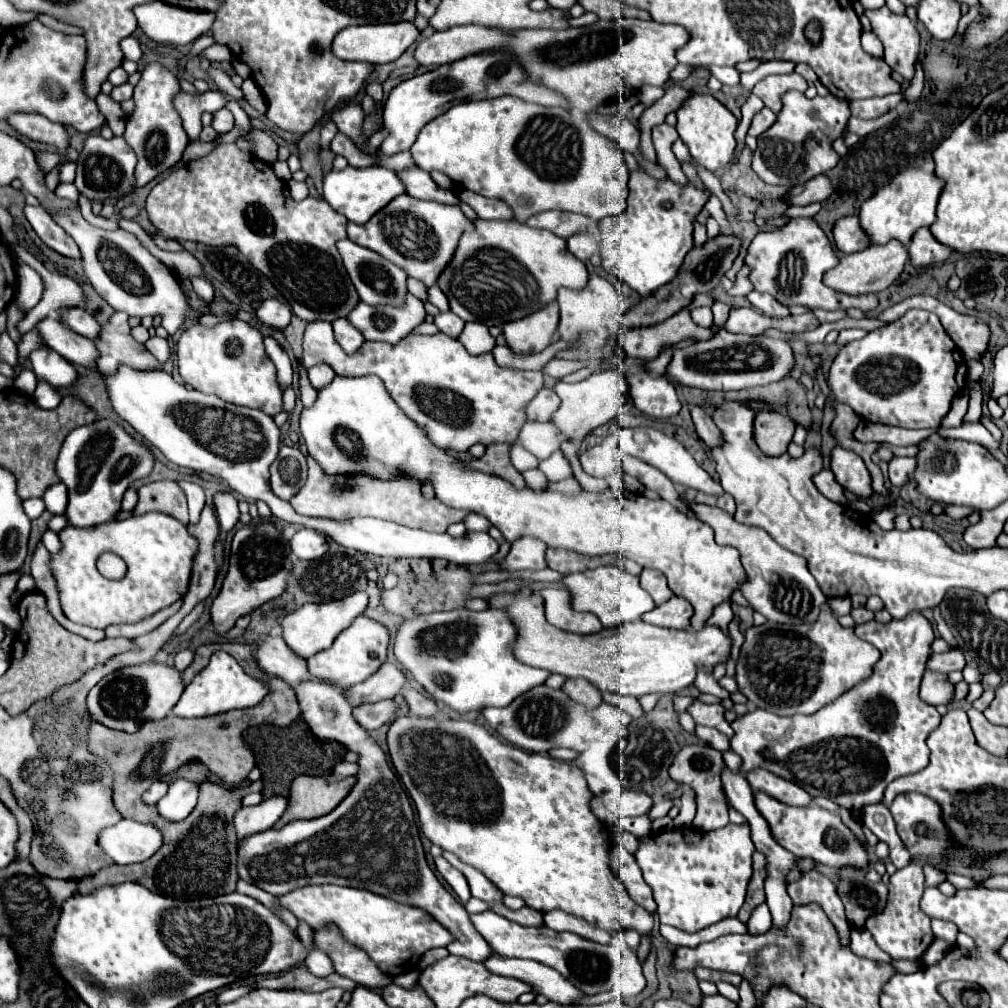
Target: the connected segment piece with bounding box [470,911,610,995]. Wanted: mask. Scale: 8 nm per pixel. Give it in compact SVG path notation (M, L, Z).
M492 911L470 915L470 921L496 953L500 953L504 957L534 959L538 963L550 965L558 973L562 973L562 977L572 981L572 985L578 985L578 989L582 989L582 993L586 993L586 995L598 995L598 993L608 991L610 963L606 957L606 945L594 943L590 939L584 939L584 937L568 933L568 931L556 933L548 927L522 927Z

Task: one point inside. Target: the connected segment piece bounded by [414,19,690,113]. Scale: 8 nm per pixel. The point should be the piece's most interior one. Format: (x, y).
(601, 59)

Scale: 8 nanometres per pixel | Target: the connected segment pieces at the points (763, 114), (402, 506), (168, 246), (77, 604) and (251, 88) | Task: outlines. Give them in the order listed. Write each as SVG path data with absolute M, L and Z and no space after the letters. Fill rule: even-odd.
M764 107L764 109L760 109L756 115L754 115L754 119L752 119L752 123L750 123L750 129L748 129L748 135L752 135L752 137L758 137L760 133L764 133L772 123L774 123L774 113L768 109L768 107Z
M308 457L308 479L306 485L300 489L300 493L290 499L290 505L296 513L306 517L328 517L328 519L340 519L340 517L376 517L394 521L398 525L434 531L434 533L446 533L448 525L462 521L468 513L456 511L446 505L442 505L438 499L424 499L420 491L420 483L408 477L398 477L398 481L376 481L366 475L324 475L320 465Z
M150 235L154 243L160 247L160 249L170 252L176 252L184 250L183 246L178 241L173 241L169 239L164 239L158 235Z
M144 513L142 517L132 515L124 521L110 521L94 529L76 529L68 525L58 533L58 537L60 537L62 549L50 555L48 565L56 579L62 611L74 623L94 627L94 629L106 629L108 625L118 625L118 623L138 623L150 617L152 613L160 611L162 607L168 607L174 601L184 599L184 595L188 593L192 567L194 567L194 559L198 551L198 539L188 533L186 525L182 525L178 519L170 515L162 515L162 513ZM100 549L114 549L116 555L126 559L128 573L124 579L114 581L98 573L96 559L100 555Z
M246 79L246 81L244 81L242 91L244 91L244 101L246 101L248 105L252 105L258 113L264 113L264 111L266 111L266 99L264 99L260 87L258 87L252 79Z

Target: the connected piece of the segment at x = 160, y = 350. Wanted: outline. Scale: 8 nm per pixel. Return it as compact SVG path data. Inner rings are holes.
M150 337L146 343L146 349L160 361L164 363L168 357L170 357L170 347L168 347L168 341L162 339L162 337Z

